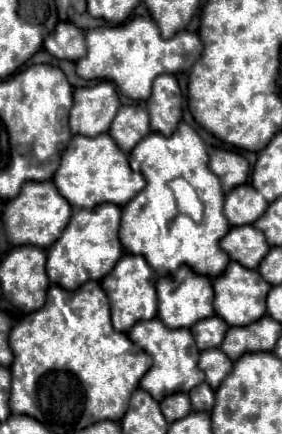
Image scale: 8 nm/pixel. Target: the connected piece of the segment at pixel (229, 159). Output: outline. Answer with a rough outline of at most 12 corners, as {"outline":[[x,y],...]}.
{"outline":[[213,148],[209,168],[223,192],[247,182],[249,162],[233,150]]}

